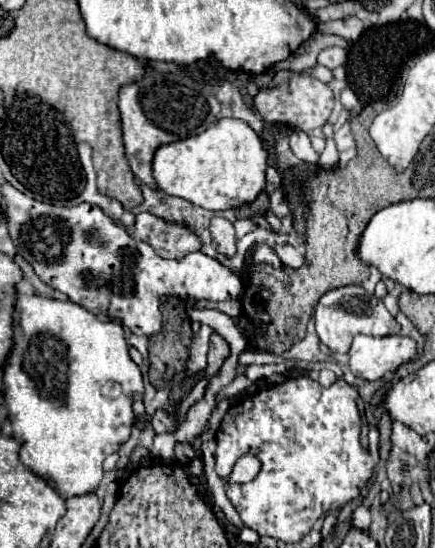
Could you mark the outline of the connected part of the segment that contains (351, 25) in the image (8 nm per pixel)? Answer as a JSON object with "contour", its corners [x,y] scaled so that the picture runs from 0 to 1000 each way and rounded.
{"contour":[[[818,29],[777,36],[777,40],[759,40],[759,51],[763,55],[740,55],[740,58],[745,62],[777,62],[777,66],[786,66],[795,73],[818,73],[837,58],[837,44]]]}

